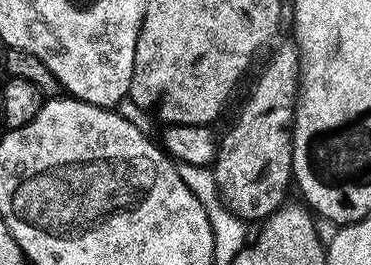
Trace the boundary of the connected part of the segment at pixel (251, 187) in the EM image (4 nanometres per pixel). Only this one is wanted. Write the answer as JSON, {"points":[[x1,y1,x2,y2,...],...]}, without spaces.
{"points":[[293,43,282,45,270,57,270,62,262,69,250,98,242,105,234,126,220,137,218,158,212,170,218,184,219,195,223,204,241,217,246,223,261,223,273,215,276,210,287,204,286,192,292,189,292,147,294,146,294,106,298,103,300,84,300,62,298,47]]}

